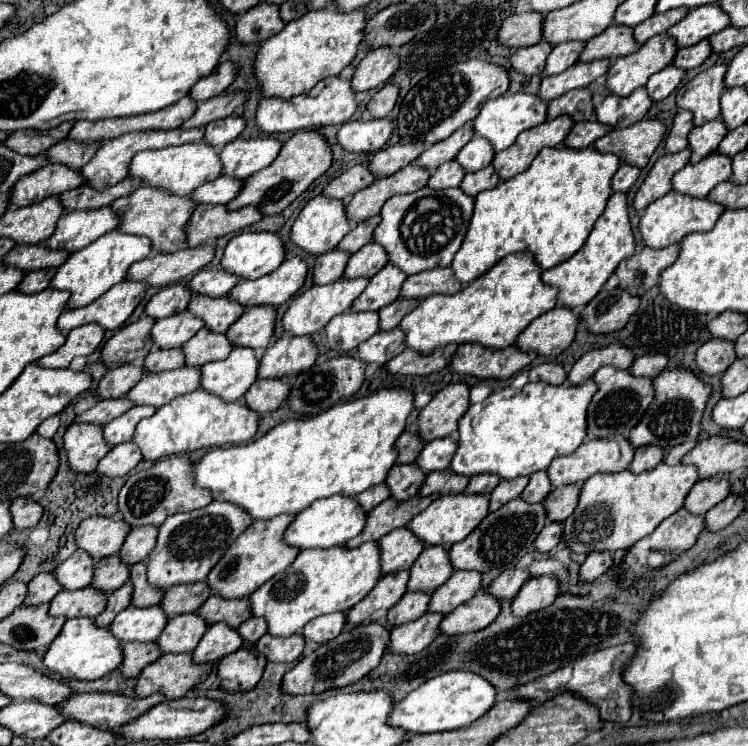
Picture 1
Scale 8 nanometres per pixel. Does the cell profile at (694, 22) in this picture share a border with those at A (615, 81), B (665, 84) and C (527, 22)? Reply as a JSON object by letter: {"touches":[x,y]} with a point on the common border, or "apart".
{"A":{"touches":[673,38]},"B":"apart","C":"apart"}

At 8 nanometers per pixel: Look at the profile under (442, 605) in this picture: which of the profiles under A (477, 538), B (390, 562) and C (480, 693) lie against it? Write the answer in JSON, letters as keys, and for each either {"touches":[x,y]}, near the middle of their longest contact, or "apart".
{"A":{"touches":[469,570]},"B":"apart","C":"apart"}

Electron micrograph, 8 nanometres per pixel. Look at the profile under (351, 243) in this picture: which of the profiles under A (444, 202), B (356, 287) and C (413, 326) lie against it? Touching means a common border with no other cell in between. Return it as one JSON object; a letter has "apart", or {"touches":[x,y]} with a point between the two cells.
{"A":{"touches":[376,227]},"B":"apart","C":"apart"}

